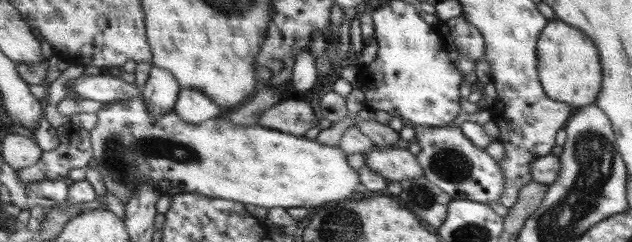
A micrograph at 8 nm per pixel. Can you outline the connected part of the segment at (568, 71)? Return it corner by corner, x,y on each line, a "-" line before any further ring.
554,21
548,23
548,31
544,31
544,39
540,39
540,83
544,83
544,91
552,99
583,108
595,103
603,85
602,58
595,43
582,31

